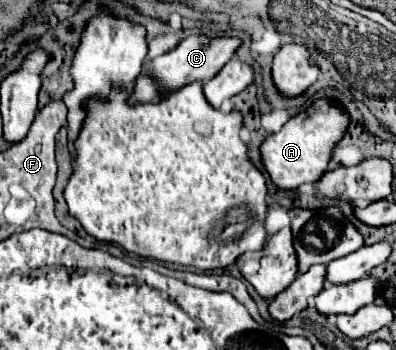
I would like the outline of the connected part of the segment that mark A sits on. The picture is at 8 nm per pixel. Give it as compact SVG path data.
M326 97L316 99L306 111L290 117L278 133L262 143L264 169L280 189L296 189L302 183L312 183L328 171L334 147L348 133L348 127L350 115L338 103Z

